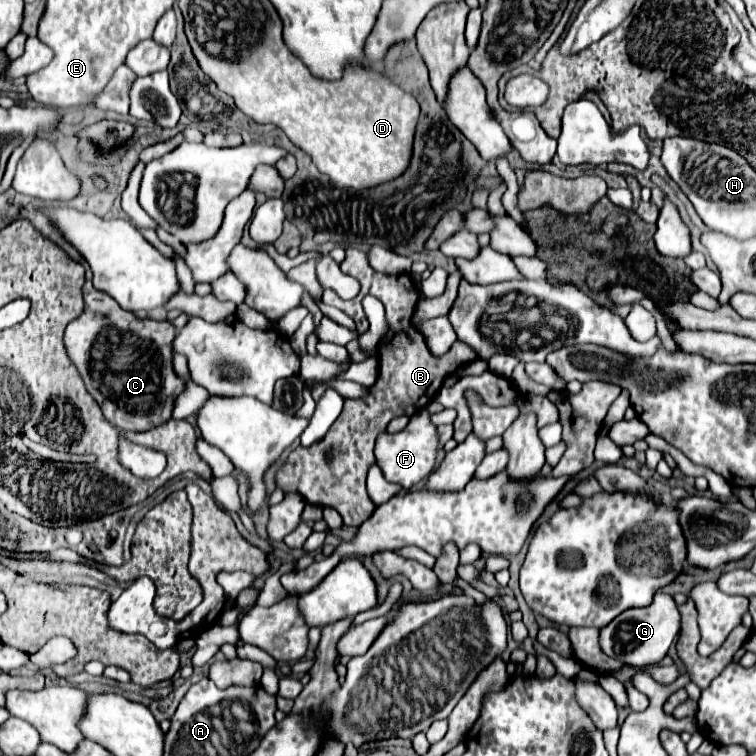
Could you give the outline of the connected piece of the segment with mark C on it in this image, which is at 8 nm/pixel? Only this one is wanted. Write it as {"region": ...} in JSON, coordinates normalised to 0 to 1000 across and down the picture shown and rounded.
{"region":[[[119,370],[108,378],[108,392],[114,413],[90,429],[85,458],[143,558],[161,571],[193,571],[225,556],[230,526],[243,516],[243,503],[228,489],[230,431],[180,421],[161,410],[151,394],[124,384]]]}

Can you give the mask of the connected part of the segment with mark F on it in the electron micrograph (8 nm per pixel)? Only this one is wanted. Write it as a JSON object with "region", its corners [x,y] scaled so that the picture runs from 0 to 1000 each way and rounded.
{"region":[[[556,542],[542,553],[542,561],[532,571],[524,571],[524,574],[505,571],[497,582],[495,602],[497,612],[503,616],[505,627],[513,632],[513,638],[524,638],[532,646],[545,646],[574,622],[577,593],[579,593],[577,563],[571,563],[569,548],[563,542]]]}

